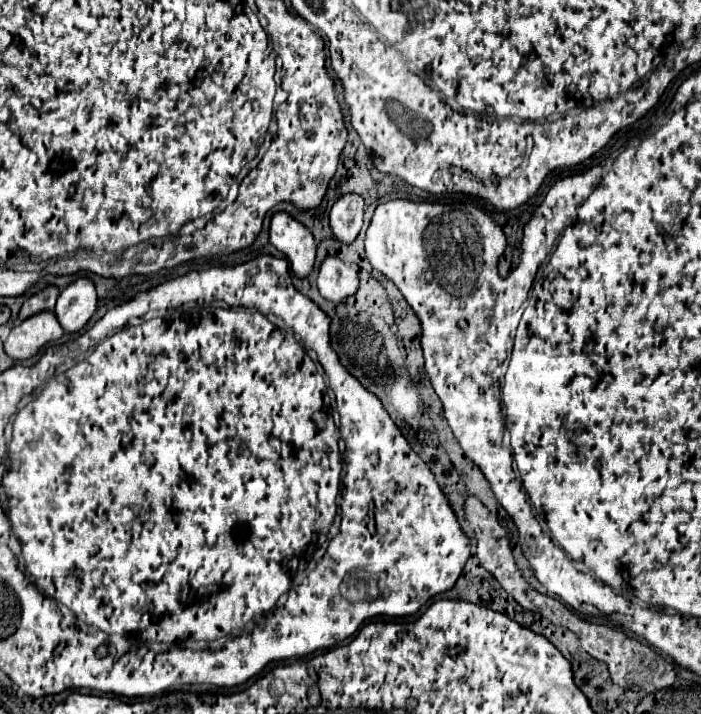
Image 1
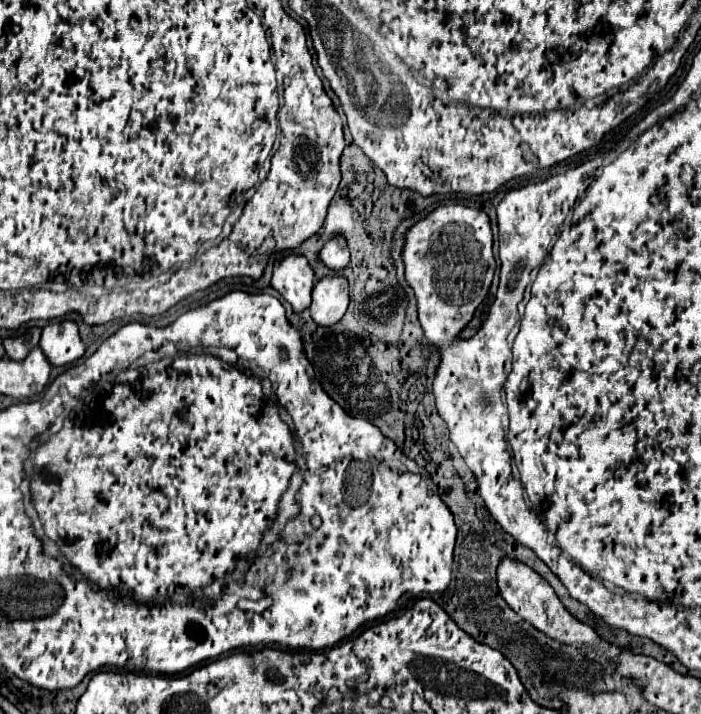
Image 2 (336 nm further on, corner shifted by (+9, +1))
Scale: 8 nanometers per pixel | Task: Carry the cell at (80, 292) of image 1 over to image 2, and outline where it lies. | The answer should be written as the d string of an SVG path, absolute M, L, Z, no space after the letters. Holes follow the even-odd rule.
M62 320L44 326L40 348L54 366L72 364L84 354L84 344L74 320Z

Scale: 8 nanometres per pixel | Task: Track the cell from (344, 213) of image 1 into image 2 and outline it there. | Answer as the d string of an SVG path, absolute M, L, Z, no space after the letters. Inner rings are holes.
M340 234L332 236L332 238L324 244L324 248L322 248L322 252L320 252L320 258L322 258L322 262L324 262L328 268L332 268L332 270L344 270L344 268L348 266L348 262L350 262L350 252L348 252L346 238L340 236Z

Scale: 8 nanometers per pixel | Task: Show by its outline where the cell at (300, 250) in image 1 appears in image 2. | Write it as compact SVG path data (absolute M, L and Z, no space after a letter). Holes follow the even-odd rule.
M288 254L274 262L270 284L284 296L294 312L310 306L310 292L314 286L314 272L308 260L300 254Z

